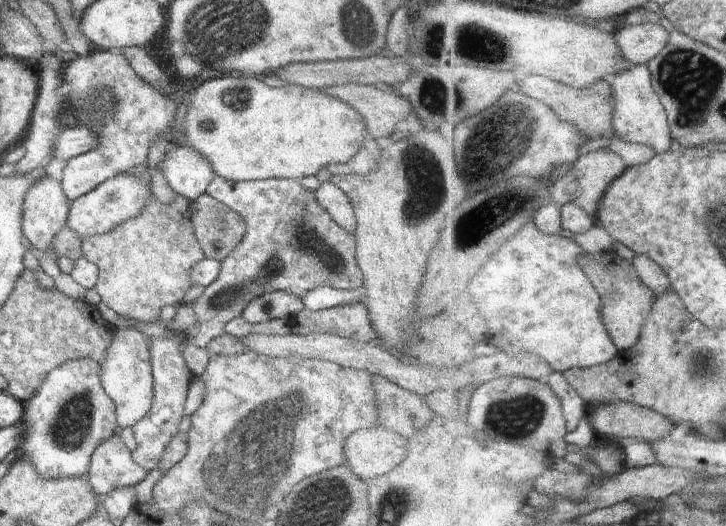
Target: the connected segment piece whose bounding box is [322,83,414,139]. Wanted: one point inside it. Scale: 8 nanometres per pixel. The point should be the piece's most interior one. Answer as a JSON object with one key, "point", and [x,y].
{"point":[381,109]}

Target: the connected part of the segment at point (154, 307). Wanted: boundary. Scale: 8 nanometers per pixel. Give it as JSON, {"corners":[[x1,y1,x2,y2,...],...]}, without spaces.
{"corners":[[152,192,147,198,146,204,135,217,127,218,107,233,82,237,83,257,92,261,99,270,95,289,101,296,101,301,112,308,116,314,135,321,138,320,138,322,156,322,160,320,163,306,181,304,182,298,186,296,186,292,193,285,190,278,191,268,205,258,195,237,192,222,194,213,194,202,189,198,176,195,170,204,164,204]]}

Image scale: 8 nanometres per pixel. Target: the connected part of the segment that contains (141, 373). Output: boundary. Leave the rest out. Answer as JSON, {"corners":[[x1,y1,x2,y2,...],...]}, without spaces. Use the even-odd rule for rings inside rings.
{"corners":[[136,329,115,330,115,337,107,350,105,361,100,363,101,383,108,396,114,401,117,423,124,427,136,424,150,412,154,402,153,374,149,338]]}

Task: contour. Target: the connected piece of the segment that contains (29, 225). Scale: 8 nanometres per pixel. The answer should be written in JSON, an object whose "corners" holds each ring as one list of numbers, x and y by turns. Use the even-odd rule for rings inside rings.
{"corners":[[48,175,42,176,36,184,32,185,24,199,22,230,26,241,47,255,54,254,56,260,60,256,55,252,53,240,61,230,68,228,69,205,70,202,62,190,61,183]]}

